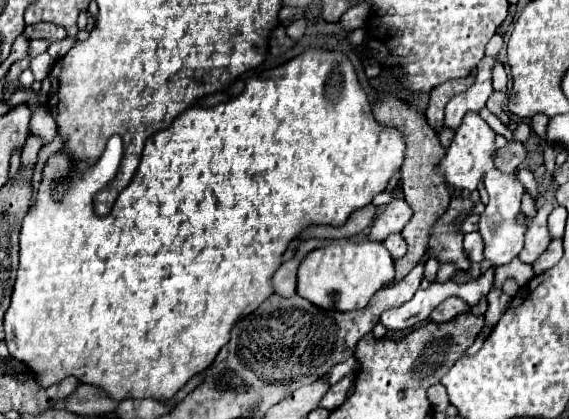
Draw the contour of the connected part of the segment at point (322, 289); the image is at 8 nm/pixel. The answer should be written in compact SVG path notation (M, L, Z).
M371 237L361 239L331 239L327 245L313 249L303 257L297 269L297 295L305 297L313 305L321 309L337 309L337 311L353 311L367 305L369 297L379 291L385 283L393 281L393 257L385 249L381 241L373 241Z

